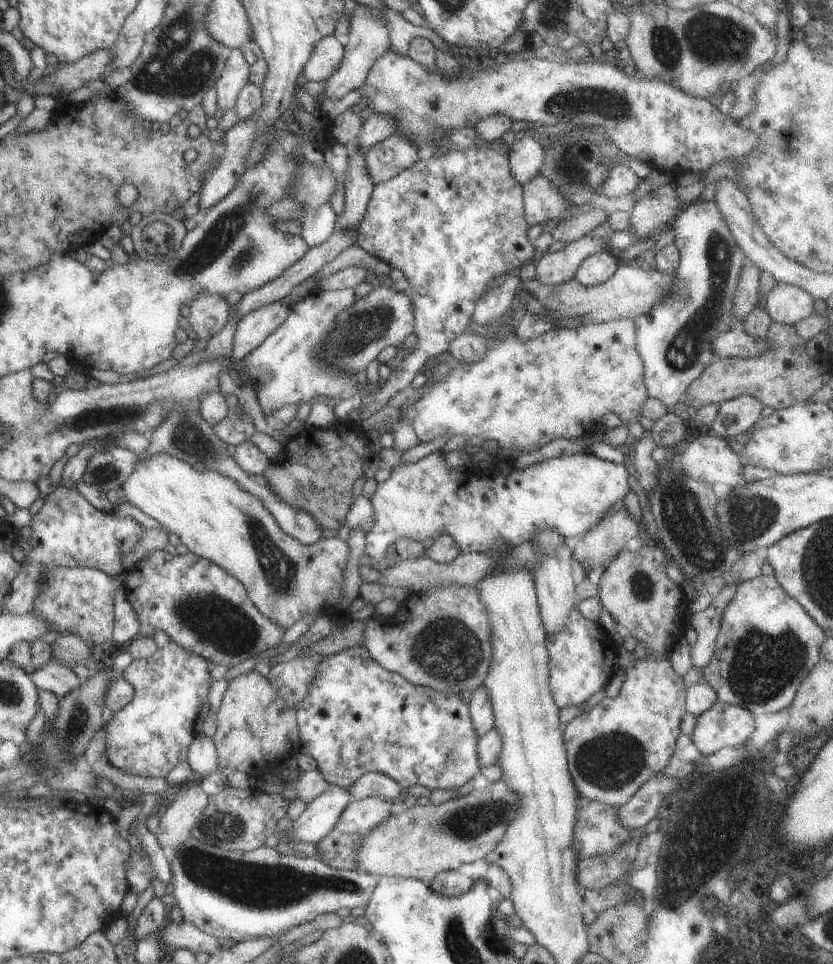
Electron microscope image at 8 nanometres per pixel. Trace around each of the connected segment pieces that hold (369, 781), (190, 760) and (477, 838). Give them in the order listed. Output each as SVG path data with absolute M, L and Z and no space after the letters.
M367 772L363 774L351 788L349 794L353 800L363 800L363 798L385 798L389 802L397 802L405 796L401 784L389 776L383 776L379 772Z
M195 734L187 748L187 764L195 774L201 774L203 778L217 772L217 750L211 738L205 738L203 734Z
M489 782L481 790L473 790L465 796L459 796L455 800L443 802L443 804L415 804L409 810L403 810L401 814L391 814L381 824L377 824L373 830L369 830L353 848L351 860L357 872L367 872L379 878L415 878L415 880L427 880L431 882L439 872L457 870L463 864L471 864L479 858L485 858L503 838L507 824L513 820L517 808L517 796L505 786L505 782Z

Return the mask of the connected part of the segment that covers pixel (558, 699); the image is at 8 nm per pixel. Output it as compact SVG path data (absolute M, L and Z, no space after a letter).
M573 606L567 622L553 634L547 634L547 656L549 656L549 678L547 686L555 706L569 708L577 704L585 704L597 690L609 684L611 676L617 672L617 656L619 648L611 642L609 634L599 628L595 622L581 616L581 612Z

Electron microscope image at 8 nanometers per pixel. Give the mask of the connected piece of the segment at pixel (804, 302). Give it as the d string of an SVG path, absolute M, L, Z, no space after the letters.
M775 284L775 288L767 294L765 312L773 324L797 326L807 316L813 314L813 298L789 284Z

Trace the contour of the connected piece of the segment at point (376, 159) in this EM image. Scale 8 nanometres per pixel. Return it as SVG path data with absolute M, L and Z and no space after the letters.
M395 130L389 138L371 146L365 152L365 166L373 184L381 184L397 176L401 170L409 168L423 152L419 146L407 138L407 134Z

